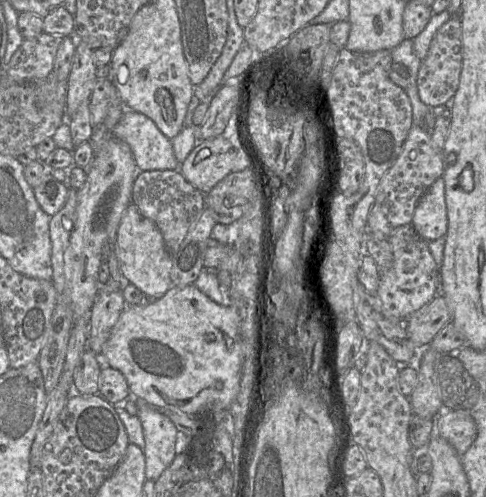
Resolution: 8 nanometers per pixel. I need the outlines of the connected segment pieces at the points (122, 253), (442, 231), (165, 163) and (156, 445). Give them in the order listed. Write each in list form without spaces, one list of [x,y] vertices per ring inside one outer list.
[[[133,203],[125,211],[118,227],[115,254],[124,280],[144,295],[161,298],[171,287],[172,258],[155,223],[144,217]]]
[[[443,177],[438,178],[421,196],[411,224],[425,241],[436,240],[446,235],[448,217]]]
[[[127,108],[112,134],[129,145],[139,171],[179,170],[171,139],[144,114]]]
[[[136,400],[145,439],[146,480],[156,481],[176,456],[178,429],[158,407]]]

